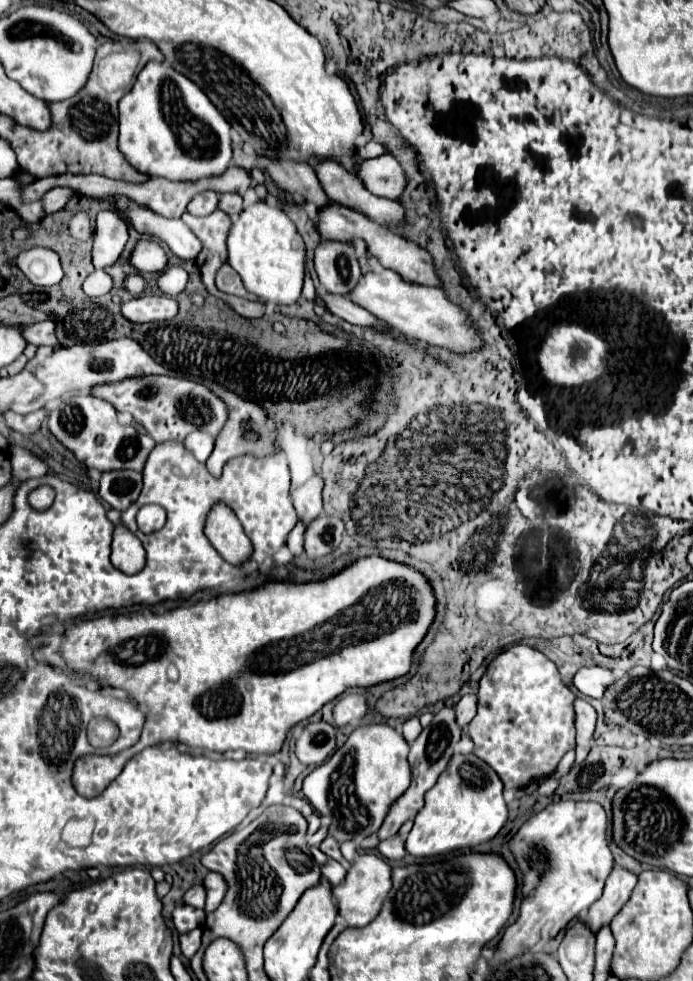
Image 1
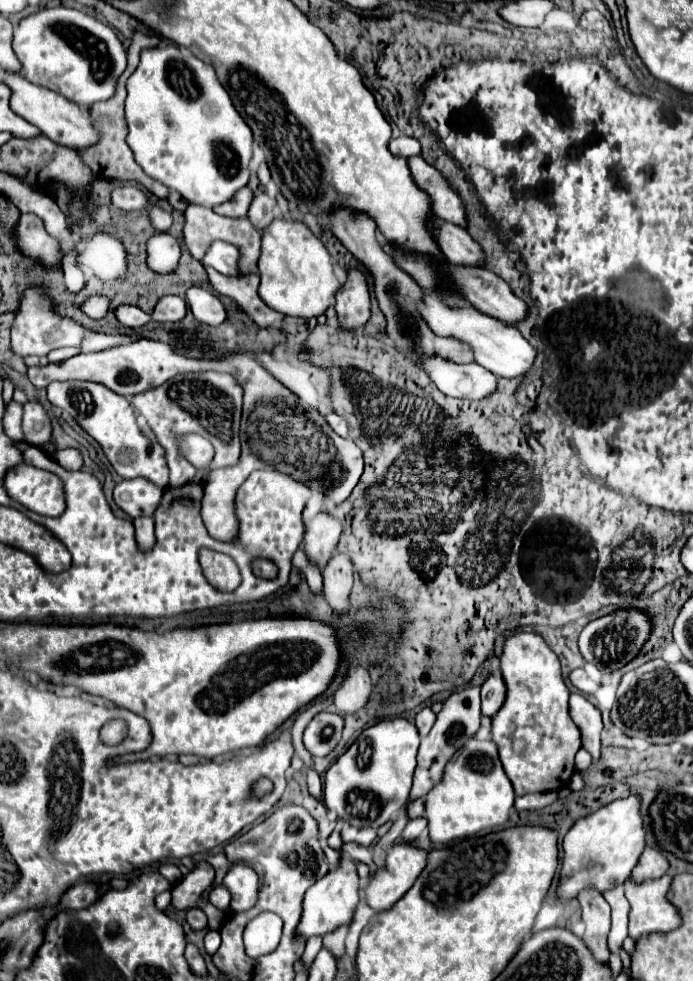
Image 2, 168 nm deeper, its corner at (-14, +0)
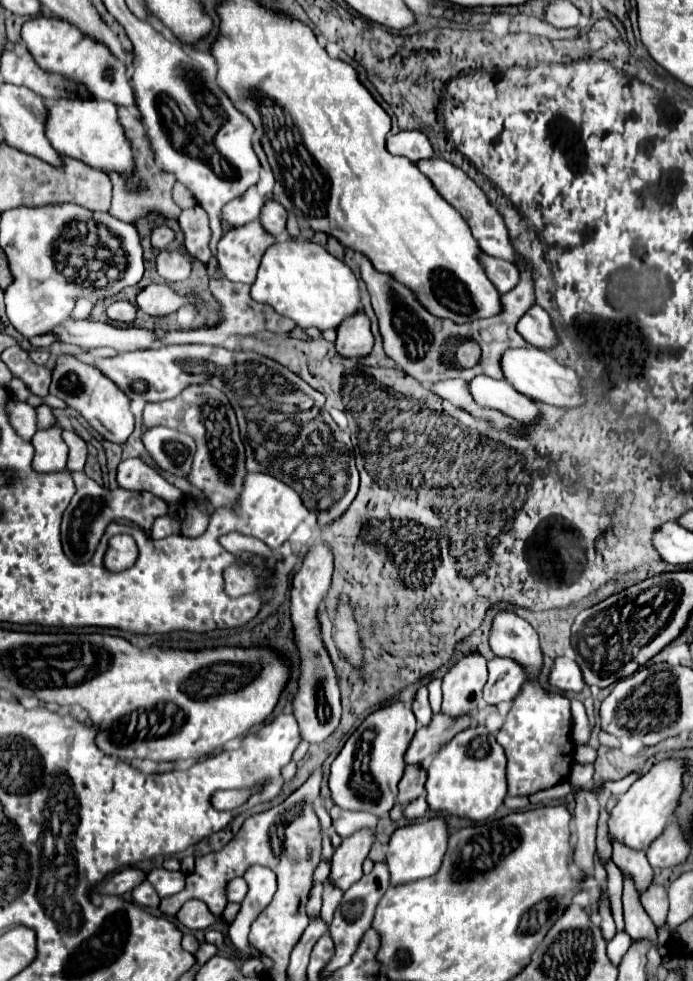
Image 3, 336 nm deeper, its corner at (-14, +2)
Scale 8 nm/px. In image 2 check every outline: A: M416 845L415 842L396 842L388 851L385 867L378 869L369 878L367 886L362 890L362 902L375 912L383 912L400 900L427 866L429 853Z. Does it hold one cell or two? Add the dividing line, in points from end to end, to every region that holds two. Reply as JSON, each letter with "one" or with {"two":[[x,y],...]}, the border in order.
{"A":"one"}

